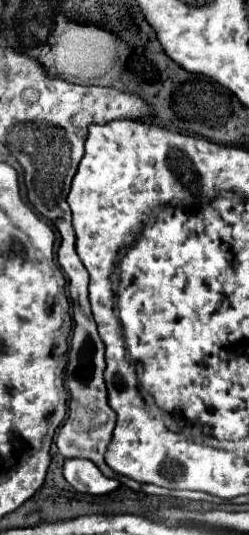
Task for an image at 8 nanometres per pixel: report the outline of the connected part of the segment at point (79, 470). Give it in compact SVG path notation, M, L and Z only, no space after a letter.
M65 459L63 477L79 493L89 493L89 495L105 495L119 487L117 479L105 477L97 469L97 465L89 459Z

